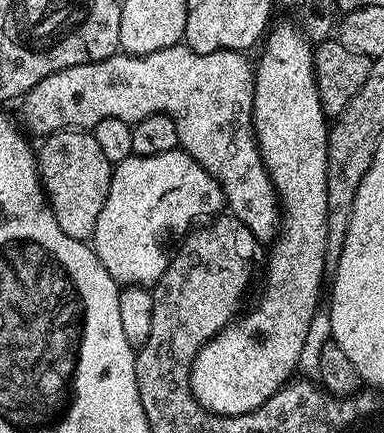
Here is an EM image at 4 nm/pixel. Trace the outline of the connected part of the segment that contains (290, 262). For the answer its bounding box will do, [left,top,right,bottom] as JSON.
[191,22,330,416]

